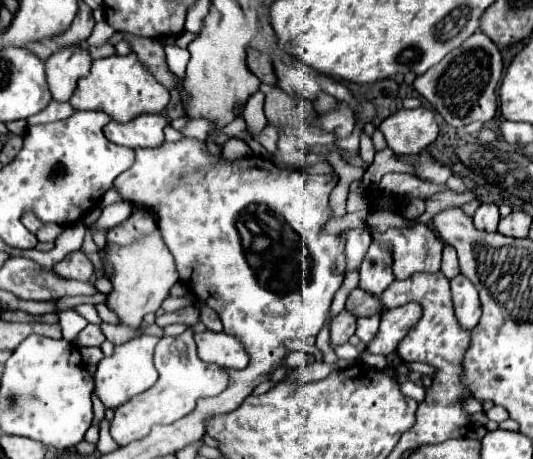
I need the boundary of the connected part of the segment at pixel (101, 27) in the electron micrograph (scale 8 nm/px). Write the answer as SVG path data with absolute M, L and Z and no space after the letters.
M103 20L103 22L97 22L95 24L95 28L93 28L93 32L91 32L91 36L87 38L87 44L89 46L103 46L103 44L107 44L107 40L113 36L113 28Z

